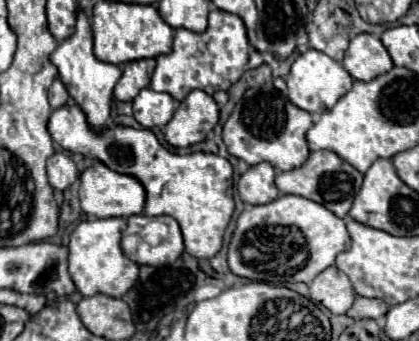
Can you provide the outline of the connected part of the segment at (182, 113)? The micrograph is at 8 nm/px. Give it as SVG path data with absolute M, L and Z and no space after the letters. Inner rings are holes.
M203 90L191 92L165 126L165 140L173 148L189 148L203 142L219 122L219 106Z

